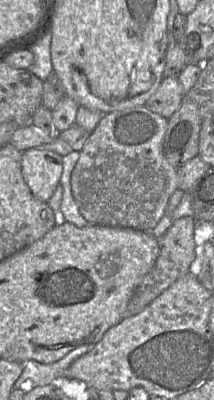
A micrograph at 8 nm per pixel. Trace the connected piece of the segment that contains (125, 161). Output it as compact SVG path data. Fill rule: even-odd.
M144 105L135 106L122 111L104 114L97 127L91 133L80 151L79 159L71 175L71 188L81 215L91 224L115 228L129 228L138 231L151 232L163 215L166 214L170 196L178 189L178 169L171 165L163 153L163 139L167 130L168 119L148 110Z

